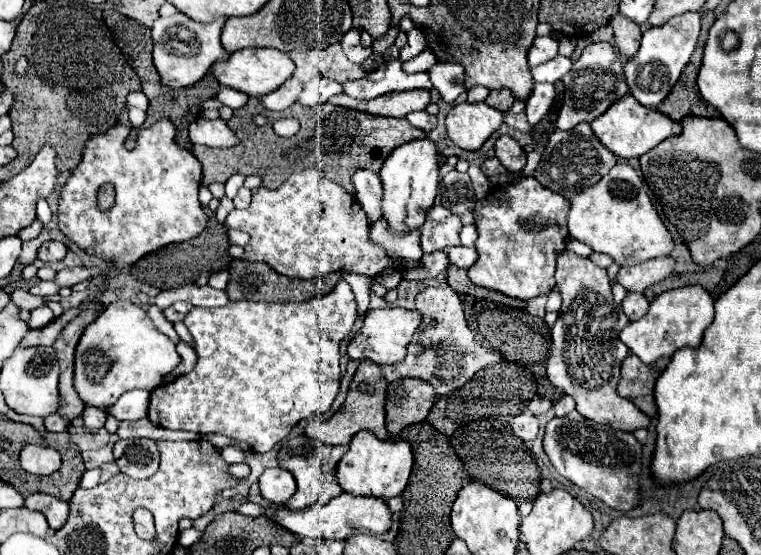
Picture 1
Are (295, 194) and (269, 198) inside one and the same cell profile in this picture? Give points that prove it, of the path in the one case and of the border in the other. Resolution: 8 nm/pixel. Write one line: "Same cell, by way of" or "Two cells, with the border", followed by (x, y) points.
Same cell, by way of (282, 194)

